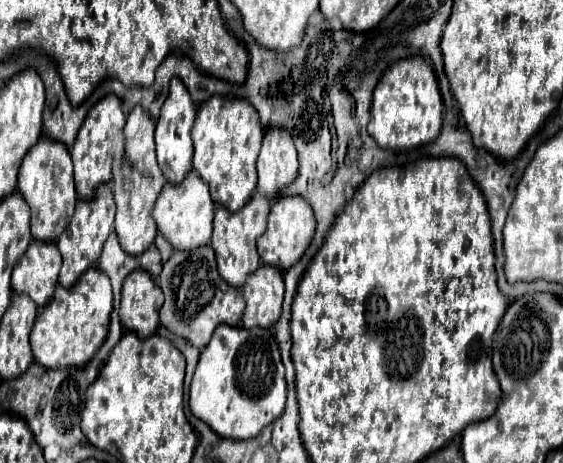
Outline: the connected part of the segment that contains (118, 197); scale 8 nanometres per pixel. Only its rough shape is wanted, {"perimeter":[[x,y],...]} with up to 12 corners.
{"perimeter":[[134,106],[114,164],[114,230],[128,254],[154,244],[152,206],[166,184],[156,122]]}

